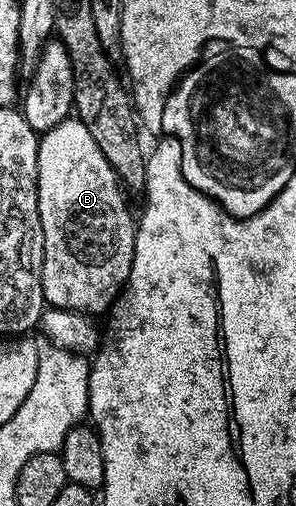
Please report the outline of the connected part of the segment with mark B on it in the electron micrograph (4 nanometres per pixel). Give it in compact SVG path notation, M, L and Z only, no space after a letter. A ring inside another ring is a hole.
M74 115L67 117L66 120L60 123L56 123L56 127L52 127L52 131L41 134L37 149L37 167L37 201L43 241L41 269L43 300L47 306L56 309L70 309L72 312L87 315L102 312L102 314L105 314L118 300L118 294L122 292L122 287L130 278L130 272L132 271L132 259L134 258L134 248L136 247L136 239L134 238L136 217L135 214L130 214L130 209L126 206L127 194L124 192L118 177L114 174L114 168L108 163L104 151L100 151L100 143L96 143L96 139L92 139L92 134L88 131L88 127L84 127L84 123Z

